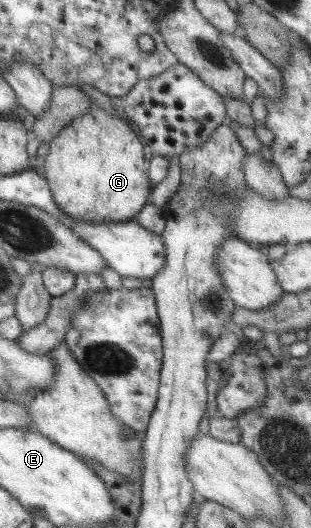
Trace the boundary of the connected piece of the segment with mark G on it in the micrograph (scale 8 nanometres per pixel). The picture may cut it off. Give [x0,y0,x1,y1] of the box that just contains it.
[43,103,152,223]

